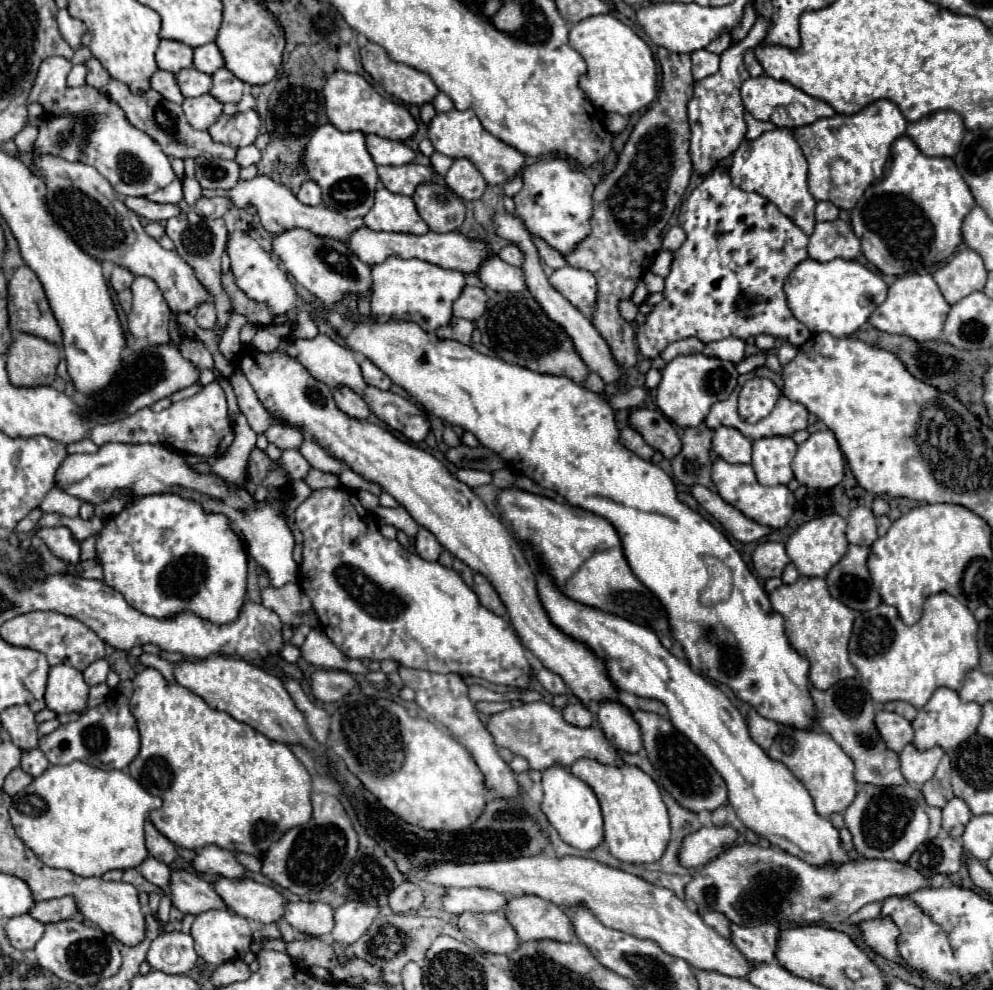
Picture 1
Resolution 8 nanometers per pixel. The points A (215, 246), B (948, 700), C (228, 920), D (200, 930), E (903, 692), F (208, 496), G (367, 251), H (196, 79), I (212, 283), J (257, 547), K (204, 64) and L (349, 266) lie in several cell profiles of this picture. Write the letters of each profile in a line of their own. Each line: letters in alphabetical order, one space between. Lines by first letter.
A I
B
C D
E
F J
G
H
K
L

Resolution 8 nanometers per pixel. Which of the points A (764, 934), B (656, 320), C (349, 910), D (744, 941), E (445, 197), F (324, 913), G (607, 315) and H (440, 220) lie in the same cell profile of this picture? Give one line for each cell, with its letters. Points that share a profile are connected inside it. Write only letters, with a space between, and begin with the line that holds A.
A D
B
C
E H
F
G

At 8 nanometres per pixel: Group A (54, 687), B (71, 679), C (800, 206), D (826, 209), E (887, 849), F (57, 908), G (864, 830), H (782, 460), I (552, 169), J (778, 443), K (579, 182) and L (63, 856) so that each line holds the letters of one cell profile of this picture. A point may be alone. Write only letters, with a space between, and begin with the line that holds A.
A B
C
D
E G
F
H J
I K
L

